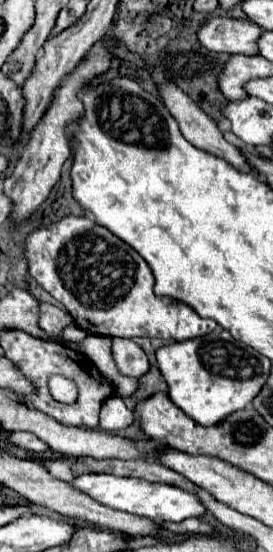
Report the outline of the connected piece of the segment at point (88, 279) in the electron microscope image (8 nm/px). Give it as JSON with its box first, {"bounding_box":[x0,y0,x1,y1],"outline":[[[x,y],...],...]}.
{"bounding_box":[24,216,216,340],"outline":[[[64,216],[58,222],[40,226],[24,238],[24,258],[28,262],[30,276],[54,296],[74,318],[74,322],[90,332],[100,336],[120,336],[120,338],[164,338],[164,340],[192,340],[206,336],[216,328],[214,320],[200,318],[190,306],[174,298],[162,298],[154,294],[154,276],[146,260],[108,228],[96,224],[88,216]]]}

